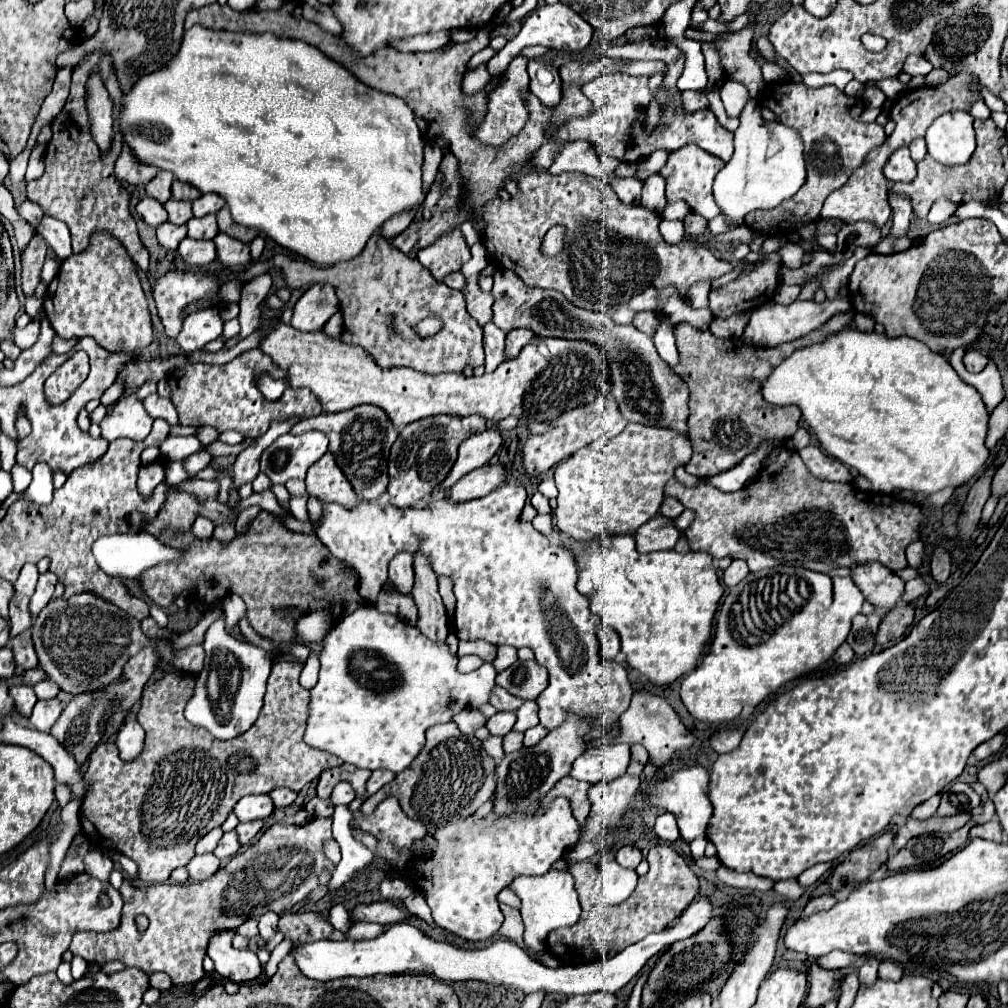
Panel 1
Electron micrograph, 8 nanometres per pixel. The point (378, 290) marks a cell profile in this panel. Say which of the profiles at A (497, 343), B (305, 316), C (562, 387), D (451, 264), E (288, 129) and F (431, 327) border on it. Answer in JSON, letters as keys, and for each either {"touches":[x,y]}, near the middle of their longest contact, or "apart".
{"A":{"touches":[483,346]},"B":{"touches":[333,289]},"C":{"touches":[395,366]},"D":{"touches":[428,270]},"E":{"touches":[338,261]},"F":{"touches":[422,319]}}

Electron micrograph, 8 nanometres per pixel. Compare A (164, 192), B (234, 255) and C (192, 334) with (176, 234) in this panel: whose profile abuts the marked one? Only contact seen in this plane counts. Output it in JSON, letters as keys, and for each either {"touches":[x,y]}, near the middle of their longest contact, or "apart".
{"A":"apart","B":"apart","C":"apart"}

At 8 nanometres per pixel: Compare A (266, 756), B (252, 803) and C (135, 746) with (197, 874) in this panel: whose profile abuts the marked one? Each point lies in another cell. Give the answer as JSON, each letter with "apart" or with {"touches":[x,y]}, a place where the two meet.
{"A":{"touches":[190,860]},"B":"apart","C":"apart"}

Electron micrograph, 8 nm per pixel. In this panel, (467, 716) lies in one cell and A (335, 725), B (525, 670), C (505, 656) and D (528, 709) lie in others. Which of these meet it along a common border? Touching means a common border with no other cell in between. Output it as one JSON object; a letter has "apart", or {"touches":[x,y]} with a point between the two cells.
{"A":{"touches":[461,710]},"B":"apart","C":"apart","D":"apart"}

